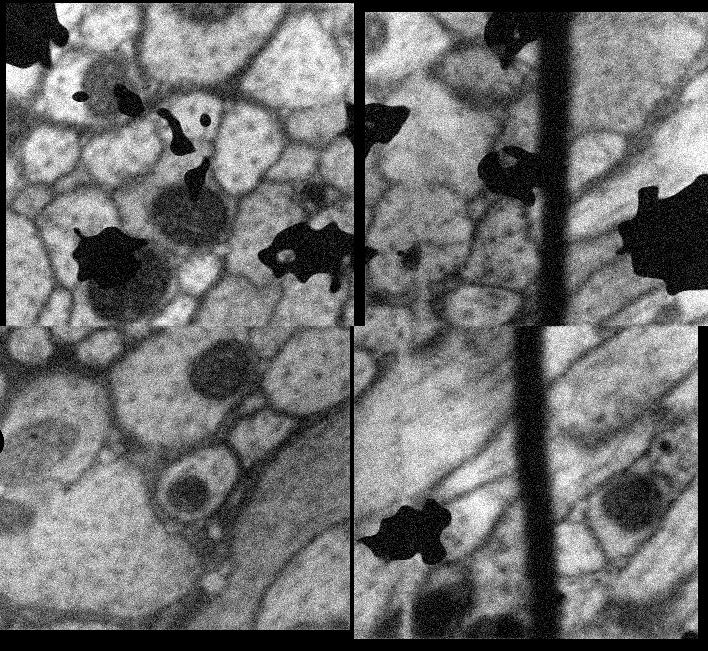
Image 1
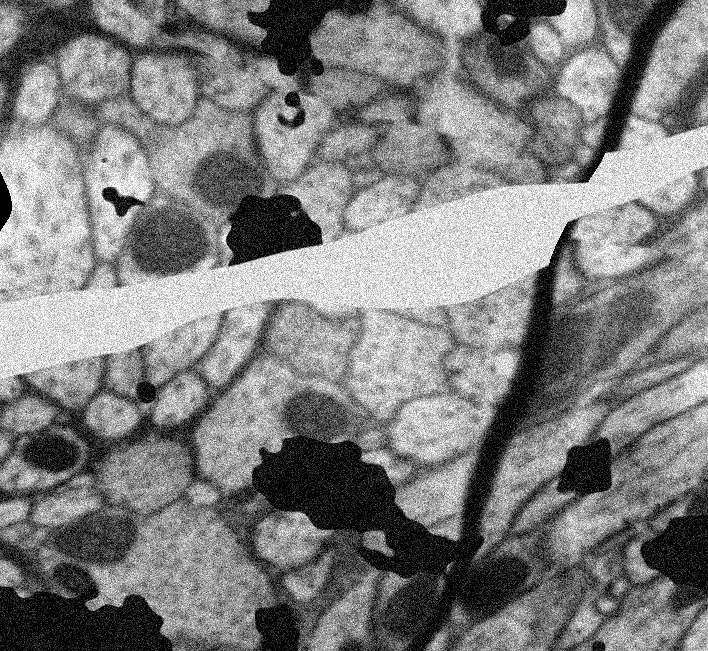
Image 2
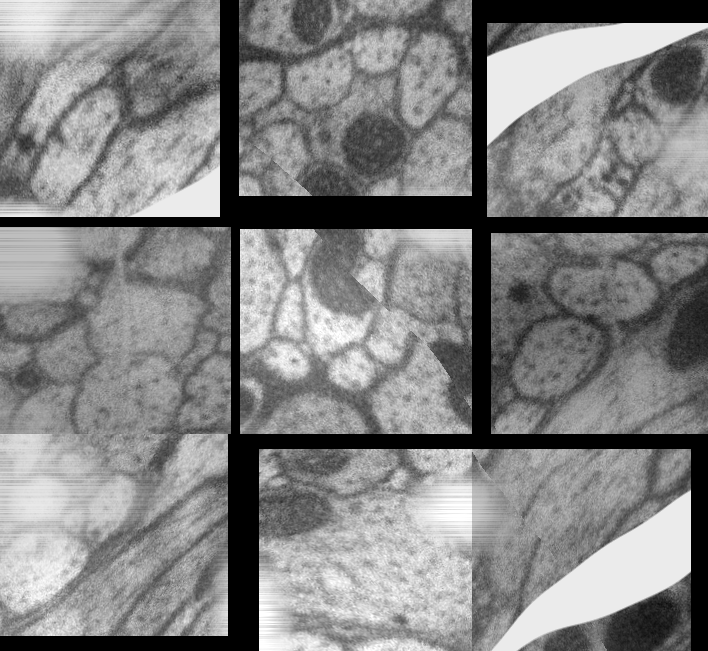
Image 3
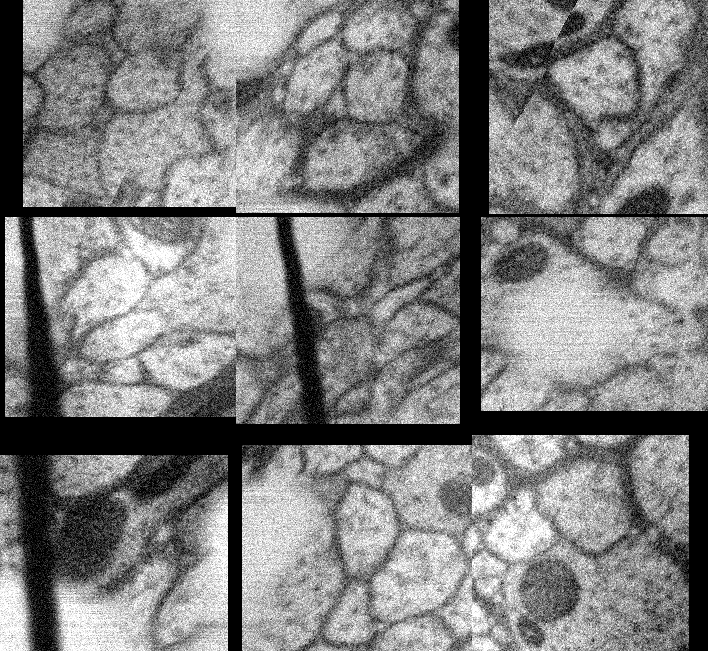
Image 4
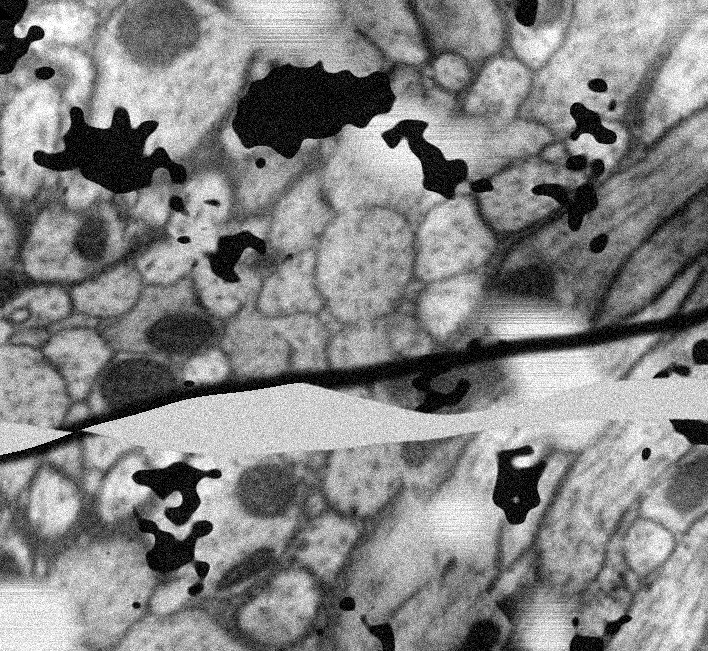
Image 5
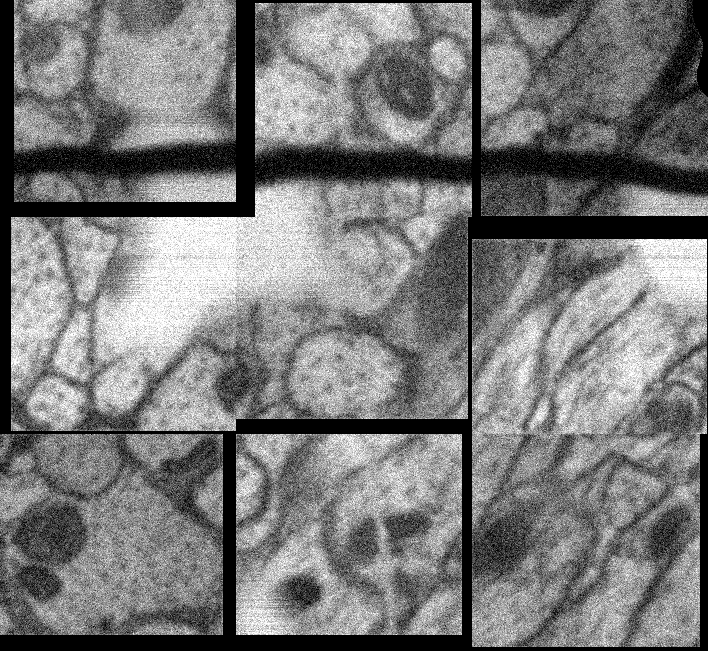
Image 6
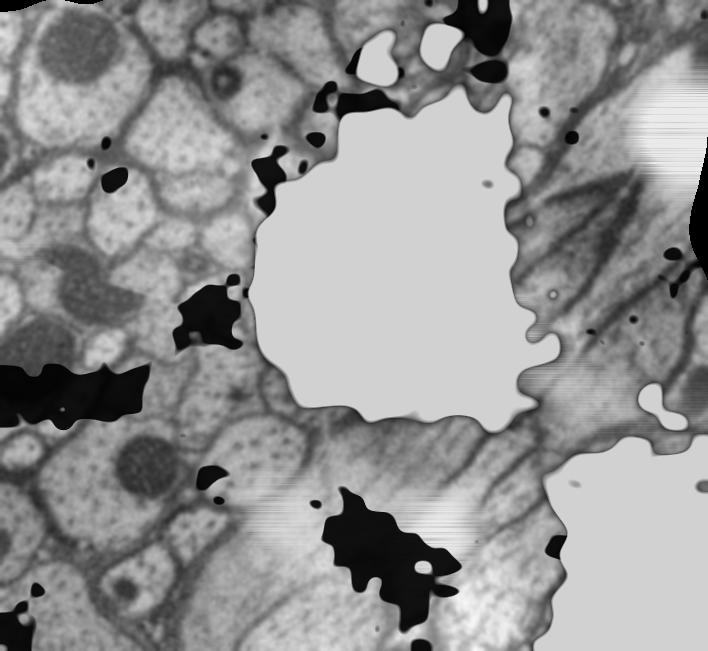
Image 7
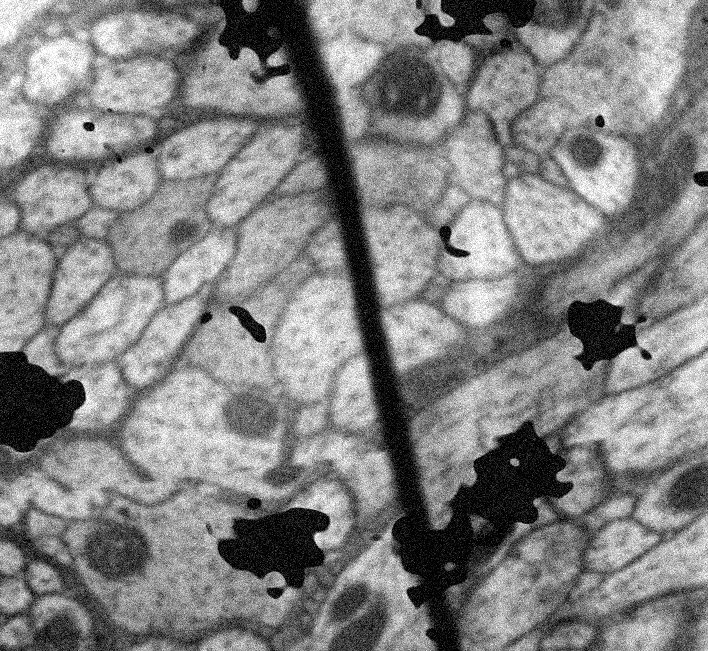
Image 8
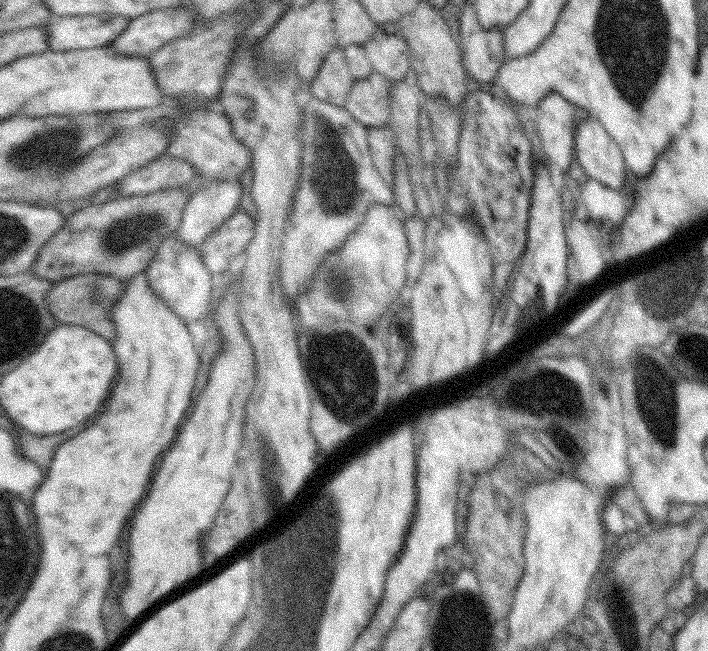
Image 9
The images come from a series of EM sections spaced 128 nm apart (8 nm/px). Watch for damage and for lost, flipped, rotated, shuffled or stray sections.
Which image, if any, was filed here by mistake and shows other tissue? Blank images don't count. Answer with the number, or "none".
9

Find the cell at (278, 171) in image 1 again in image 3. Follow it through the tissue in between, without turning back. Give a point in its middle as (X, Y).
(15, 353)

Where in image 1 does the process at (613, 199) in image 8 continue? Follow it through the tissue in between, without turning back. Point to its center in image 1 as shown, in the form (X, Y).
(595, 155)

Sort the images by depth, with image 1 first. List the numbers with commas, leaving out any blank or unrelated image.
1, 7, 3, 5, 2, 6, 4, 8

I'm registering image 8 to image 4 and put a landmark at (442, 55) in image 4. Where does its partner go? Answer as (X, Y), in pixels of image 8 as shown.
(219, 51)

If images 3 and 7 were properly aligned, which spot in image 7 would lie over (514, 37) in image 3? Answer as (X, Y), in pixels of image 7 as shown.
(489, 559)

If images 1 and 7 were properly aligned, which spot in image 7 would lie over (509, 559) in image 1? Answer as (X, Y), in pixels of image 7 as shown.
(445, 623)

